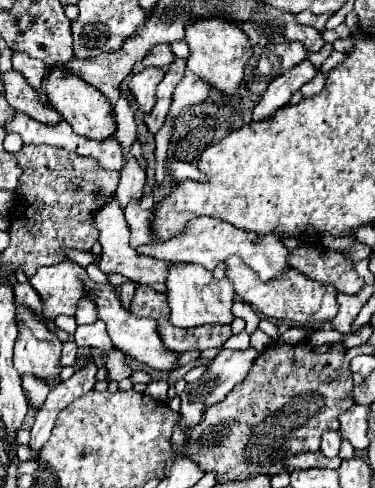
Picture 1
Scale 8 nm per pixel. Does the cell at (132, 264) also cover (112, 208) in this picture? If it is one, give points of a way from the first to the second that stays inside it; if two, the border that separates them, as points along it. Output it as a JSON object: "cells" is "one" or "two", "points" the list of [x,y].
{"cells":"one","points":[[116,237]]}

